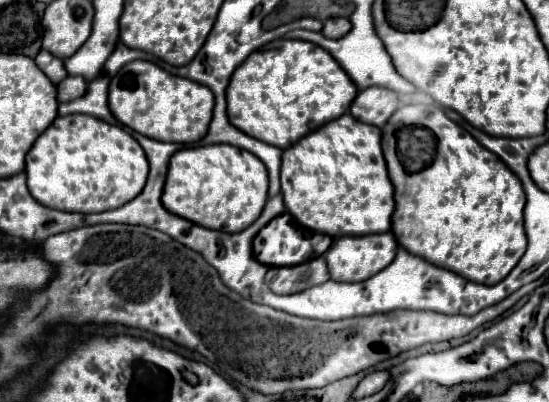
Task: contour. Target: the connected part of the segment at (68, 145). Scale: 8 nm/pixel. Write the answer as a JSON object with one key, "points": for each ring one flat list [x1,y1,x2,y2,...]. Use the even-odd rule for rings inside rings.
{"points":[[88,114,58,116,26,154,30,194,44,206,66,212,104,212,120,208,142,192,148,160,142,146,116,124]]}

